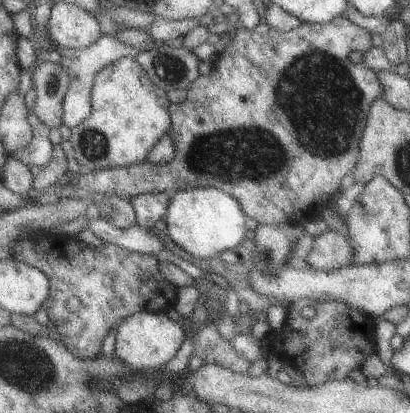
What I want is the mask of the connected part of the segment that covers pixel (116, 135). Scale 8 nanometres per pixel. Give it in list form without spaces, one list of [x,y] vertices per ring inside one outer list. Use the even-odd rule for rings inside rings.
[[[120,58],[99,71],[94,78],[90,103],[92,111],[89,116],[74,126],[70,135],[70,144],[74,150],[73,156],[79,166],[86,171],[130,167],[142,163],[155,145],[172,129],[172,120],[168,111],[171,102],[167,93],[151,82],[137,58]]]

